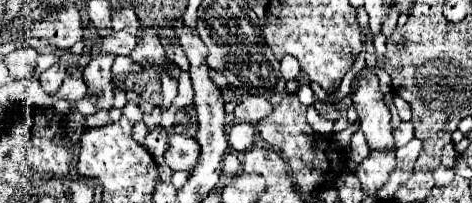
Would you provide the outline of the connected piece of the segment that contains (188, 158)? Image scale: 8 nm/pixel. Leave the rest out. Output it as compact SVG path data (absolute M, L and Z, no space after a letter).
M173 134L167 140L167 150L163 156L171 170L191 170L191 166L195 166L195 158L199 158L199 146L195 146L193 138Z

